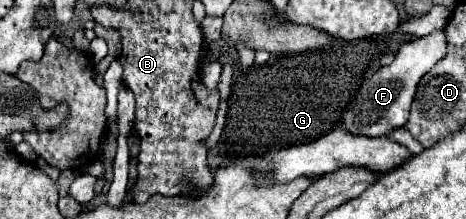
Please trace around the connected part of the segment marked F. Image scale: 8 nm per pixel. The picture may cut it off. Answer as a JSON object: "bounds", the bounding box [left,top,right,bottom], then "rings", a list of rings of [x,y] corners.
{"bounds":[342,29,446,137],"rings":[[[444,29],[430,33],[428,37],[420,37],[412,43],[404,43],[396,55],[396,59],[380,67],[370,79],[366,79],[356,95],[356,99],[348,105],[342,115],[342,129],[352,135],[366,135],[366,137],[382,137],[390,131],[404,127],[408,121],[410,103],[416,93],[416,85],[430,71],[442,57],[446,55],[446,35]]]}

